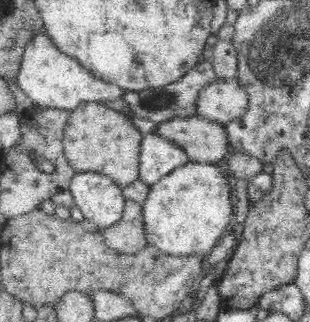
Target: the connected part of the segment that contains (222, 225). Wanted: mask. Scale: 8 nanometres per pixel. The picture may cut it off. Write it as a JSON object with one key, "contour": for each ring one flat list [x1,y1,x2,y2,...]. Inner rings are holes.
{"contour":[[188,161,163,175,150,186,149,194,143,201,146,238,149,245,156,246,174,255,203,254,208,252,224,237,226,227,234,215,234,205,230,197,230,186,234,182,228,169,221,163]]}

